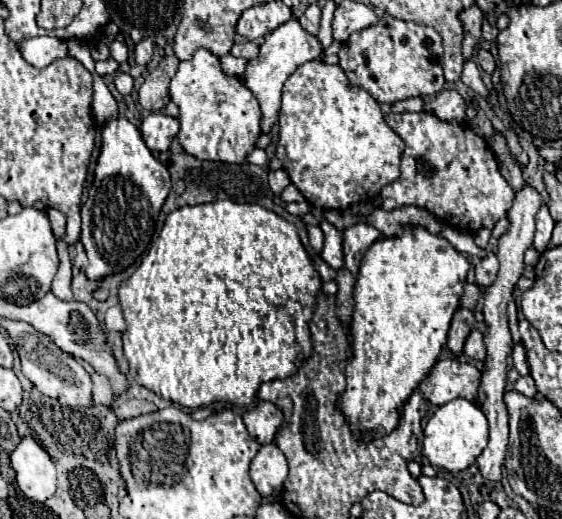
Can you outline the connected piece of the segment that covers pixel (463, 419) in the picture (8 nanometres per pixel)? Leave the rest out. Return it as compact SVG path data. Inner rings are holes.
M456 398L440 406L428 420L424 428L422 454L436 468L446 468L448 472L460 472L476 462L486 444L488 444L488 424L482 410L464 398Z

